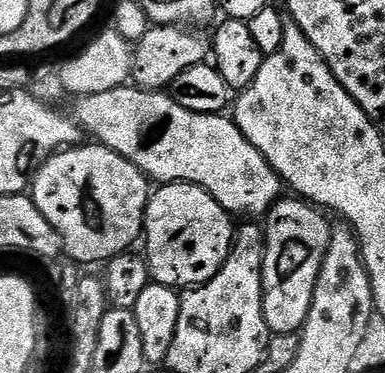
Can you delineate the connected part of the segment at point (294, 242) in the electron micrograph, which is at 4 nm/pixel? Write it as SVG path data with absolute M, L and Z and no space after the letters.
M282 198L269 209L263 231L265 233L265 261L261 267L261 285L263 286L263 314L273 334L300 333L305 327L305 319L311 310L311 298L315 282L319 278L321 263L329 245L331 224L325 221L326 213L322 209L301 198Z

